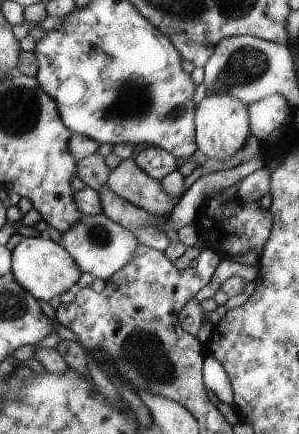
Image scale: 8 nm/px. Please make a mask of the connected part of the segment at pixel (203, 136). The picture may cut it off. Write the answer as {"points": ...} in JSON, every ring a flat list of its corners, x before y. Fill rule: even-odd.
{"points":[[208,94,196,109,196,142,206,159,222,160,235,154,250,134,250,107,230,94]]}

